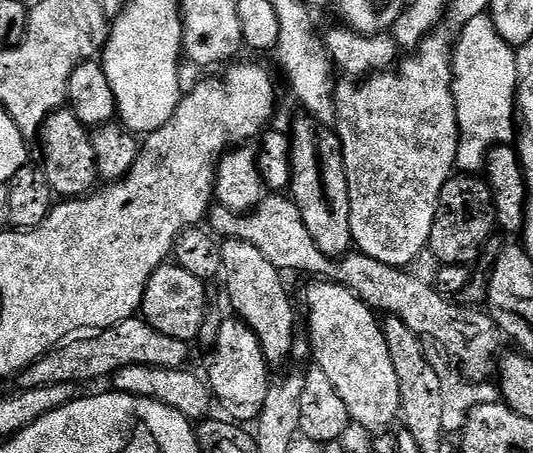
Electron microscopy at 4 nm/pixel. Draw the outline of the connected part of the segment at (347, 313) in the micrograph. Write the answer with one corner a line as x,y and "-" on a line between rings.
314,280
310,287
306,290
306,306
310,309
310,346
314,349
314,358
316,361
317,369
325,372
328,376
328,380
332,380
332,385
336,388
336,392
340,392
340,400
344,400
344,404
348,404
348,412
350,413
351,419
355,423
358,422
366,430
374,430
373,432
382,432
390,426
399,417
402,401
400,400
400,380
396,376
396,368
392,368
392,356
388,356
388,344
384,340
382,335
382,327
379,319
377,318
375,311
371,310
370,307
363,304
363,302
346,286
341,286
339,282
332,282
329,280

